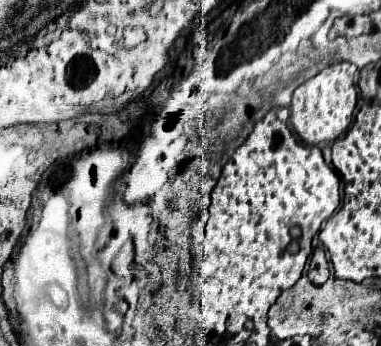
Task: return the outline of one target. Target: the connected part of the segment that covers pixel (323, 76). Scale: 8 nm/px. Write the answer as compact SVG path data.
M339 62L321 70L311 80L303 82L292 95L290 120L294 132L304 144L319 144L323 140L339 138L353 122L353 110L357 105L357 88L355 88L357 66L349 62Z

